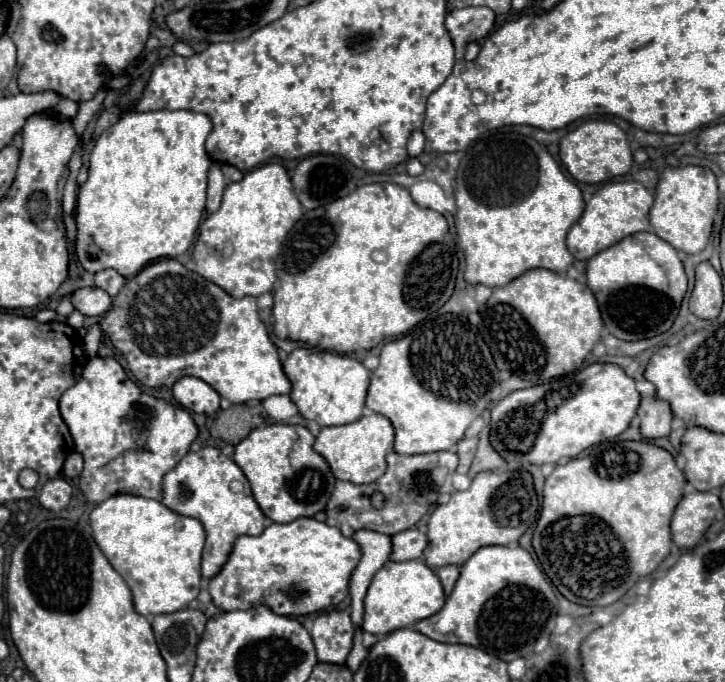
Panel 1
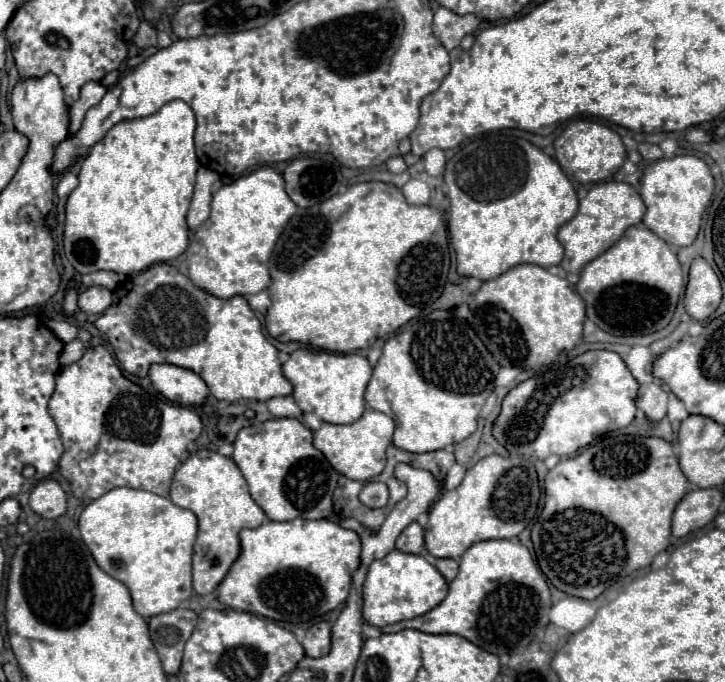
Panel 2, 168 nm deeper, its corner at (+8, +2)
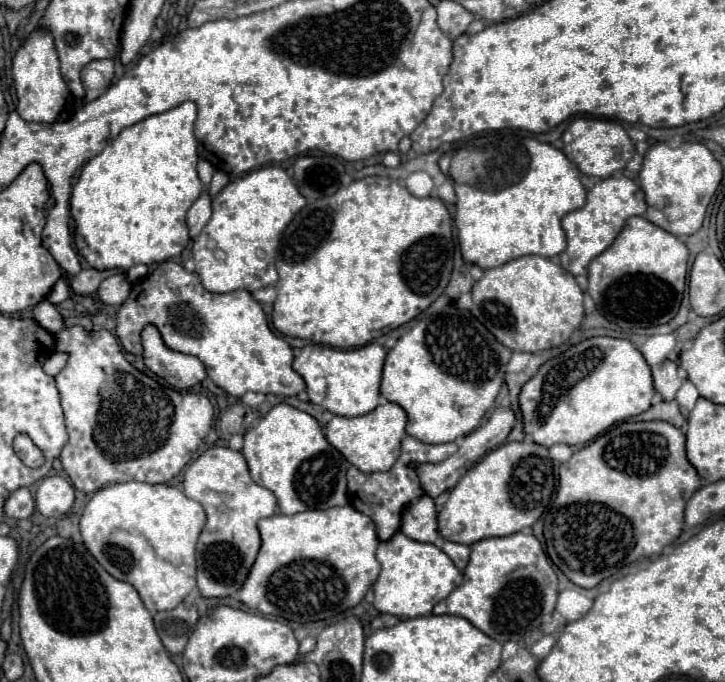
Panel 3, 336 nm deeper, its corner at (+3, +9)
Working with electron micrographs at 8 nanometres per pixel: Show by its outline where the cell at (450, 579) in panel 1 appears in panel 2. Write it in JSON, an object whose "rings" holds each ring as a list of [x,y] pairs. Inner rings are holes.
{"rings":[[[438,558],[434,566],[446,578],[446,582],[452,582],[454,576],[456,576],[456,572],[458,572],[458,562],[452,560],[452,558]]]}

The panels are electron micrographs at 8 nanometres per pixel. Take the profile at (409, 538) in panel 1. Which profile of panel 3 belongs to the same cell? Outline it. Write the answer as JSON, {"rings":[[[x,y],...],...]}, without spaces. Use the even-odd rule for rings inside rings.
{"rings":[[[423,495],[405,511],[401,531],[415,541],[435,543],[439,531],[437,531],[437,507],[433,497]]]}

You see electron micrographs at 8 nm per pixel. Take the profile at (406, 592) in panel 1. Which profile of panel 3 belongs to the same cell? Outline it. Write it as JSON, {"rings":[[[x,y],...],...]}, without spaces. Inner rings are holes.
{"rings":[[[401,531],[395,533],[389,541],[381,541],[379,549],[377,549],[377,561],[381,563],[381,573],[373,585],[373,593],[375,593],[375,609],[381,613],[389,613],[389,615],[397,615],[397,617],[421,617],[421,615],[429,615],[433,611],[433,607],[443,601],[455,587],[461,585],[463,575],[461,571],[453,565],[453,561],[433,543],[421,543],[421,541],[413,541],[409,537],[405,537]]]}

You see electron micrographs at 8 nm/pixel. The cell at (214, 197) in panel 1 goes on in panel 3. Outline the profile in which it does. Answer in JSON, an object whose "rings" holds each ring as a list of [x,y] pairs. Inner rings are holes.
{"rings":[[[203,191],[201,197],[193,203],[193,207],[187,213],[187,227],[189,227],[191,239],[195,239],[203,231],[209,217],[211,217],[211,197],[207,191]]]}

